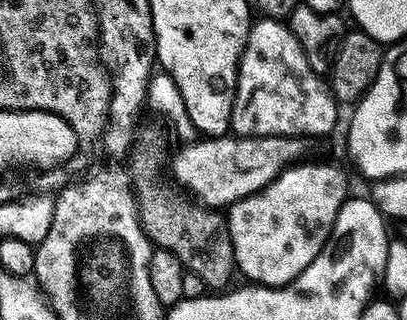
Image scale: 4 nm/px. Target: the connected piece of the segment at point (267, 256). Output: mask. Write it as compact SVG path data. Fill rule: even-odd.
M294 163L282 169L265 188L260 188L253 196L237 200L227 209L229 237L233 247L233 263L236 271L246 277L246 281L266 288L281 288L290 284L323 250L335 226L335 218L345 205L349 192L349 180L341 168L333 164Z

